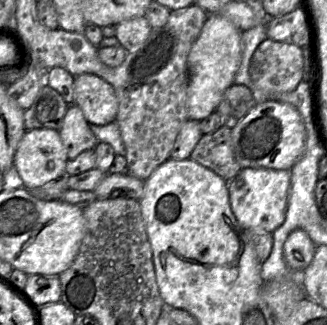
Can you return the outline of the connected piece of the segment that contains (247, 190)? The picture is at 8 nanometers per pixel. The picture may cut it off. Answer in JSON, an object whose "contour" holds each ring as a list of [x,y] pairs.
{"contour":[[[244,168],[227,181],[229,202],[237,223],[243,230],[273,233],[285,218],[290,189],[290,170]]]}

